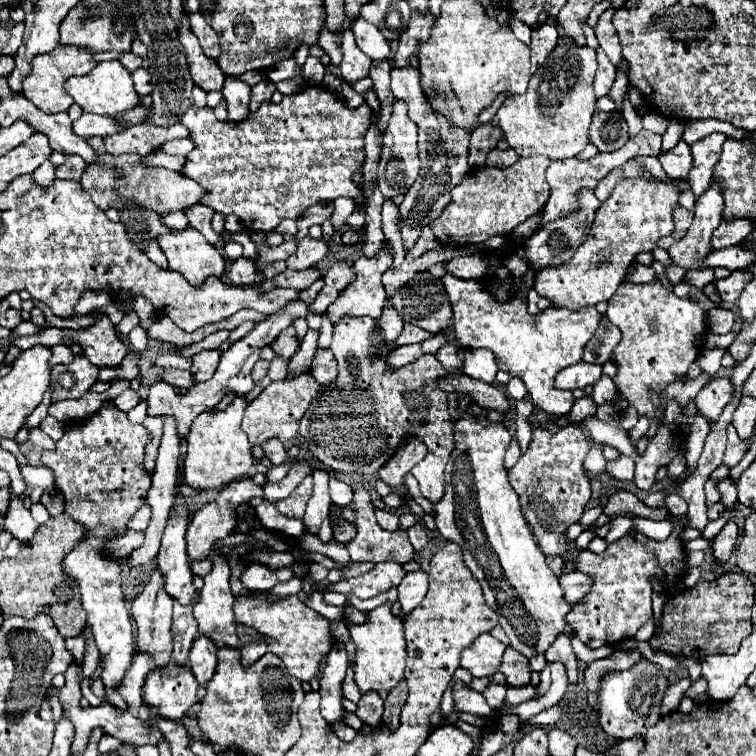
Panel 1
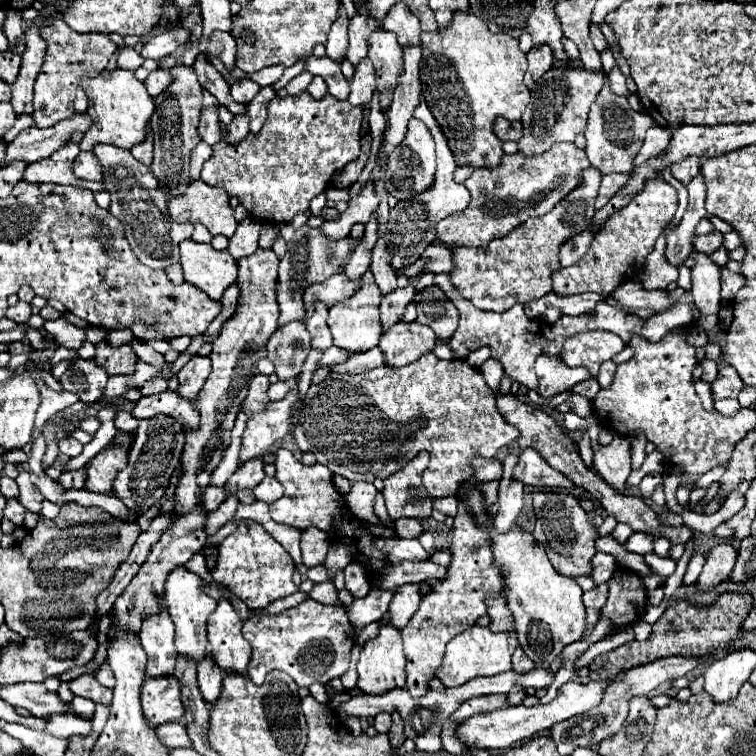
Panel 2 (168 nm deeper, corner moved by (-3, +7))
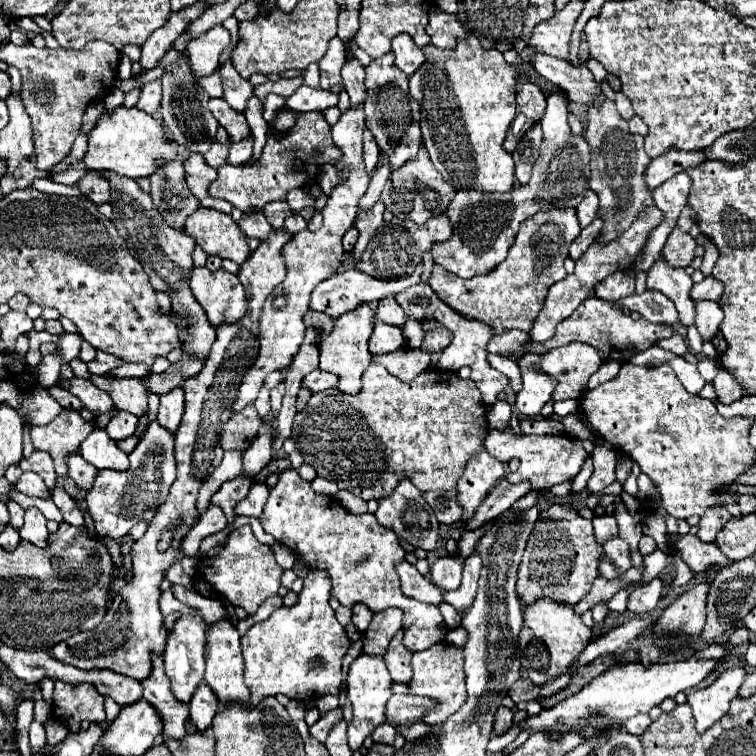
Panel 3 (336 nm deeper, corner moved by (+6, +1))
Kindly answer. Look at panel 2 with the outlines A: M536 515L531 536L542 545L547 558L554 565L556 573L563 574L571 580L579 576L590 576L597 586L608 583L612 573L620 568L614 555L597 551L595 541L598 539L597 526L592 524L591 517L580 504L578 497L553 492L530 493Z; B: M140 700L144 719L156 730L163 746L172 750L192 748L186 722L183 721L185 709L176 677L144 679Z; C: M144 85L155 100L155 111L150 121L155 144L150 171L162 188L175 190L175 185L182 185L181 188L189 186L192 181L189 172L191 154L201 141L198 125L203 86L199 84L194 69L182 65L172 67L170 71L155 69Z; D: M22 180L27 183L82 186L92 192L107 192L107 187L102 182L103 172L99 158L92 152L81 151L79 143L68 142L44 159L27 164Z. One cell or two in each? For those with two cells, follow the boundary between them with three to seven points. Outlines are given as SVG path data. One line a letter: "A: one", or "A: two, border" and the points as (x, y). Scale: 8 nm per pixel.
A: two, border (597, 551), (590, 560), (590, 576)
B: two, border (182, 721), (165, 721), (158, 725), (156, 729)
C: two, border (169, 71), (172, 78), (171, 83), (164, 92), (154, 98)
D: two, border (82, 151), (74, 159), (74, 174), (89, 181), (101, 182)

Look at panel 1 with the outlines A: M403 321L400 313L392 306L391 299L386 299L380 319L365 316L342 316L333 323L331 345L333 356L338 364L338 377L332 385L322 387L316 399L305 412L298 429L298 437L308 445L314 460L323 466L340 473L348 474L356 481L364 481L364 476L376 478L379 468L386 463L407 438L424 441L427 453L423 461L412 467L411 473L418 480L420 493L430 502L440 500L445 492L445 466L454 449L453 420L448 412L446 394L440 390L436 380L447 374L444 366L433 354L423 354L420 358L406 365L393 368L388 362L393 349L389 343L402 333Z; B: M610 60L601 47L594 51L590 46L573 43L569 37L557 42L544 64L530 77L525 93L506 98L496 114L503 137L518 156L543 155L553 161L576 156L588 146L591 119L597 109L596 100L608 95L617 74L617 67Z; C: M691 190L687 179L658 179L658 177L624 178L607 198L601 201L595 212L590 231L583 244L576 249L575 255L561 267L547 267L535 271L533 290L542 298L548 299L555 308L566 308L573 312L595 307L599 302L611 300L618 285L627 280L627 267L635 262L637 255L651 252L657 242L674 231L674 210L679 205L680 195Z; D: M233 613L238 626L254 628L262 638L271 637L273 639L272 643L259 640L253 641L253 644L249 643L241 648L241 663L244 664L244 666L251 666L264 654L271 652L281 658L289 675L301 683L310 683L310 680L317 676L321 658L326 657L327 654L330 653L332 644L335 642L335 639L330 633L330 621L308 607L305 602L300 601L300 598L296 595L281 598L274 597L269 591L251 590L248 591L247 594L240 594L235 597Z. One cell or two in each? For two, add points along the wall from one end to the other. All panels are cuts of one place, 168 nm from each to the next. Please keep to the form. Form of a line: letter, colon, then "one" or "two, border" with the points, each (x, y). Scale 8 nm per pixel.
A: one
B: two, border (595, 50), (596, 68), (592, 80), (592, 89), (597, 97)
C: one
D: one

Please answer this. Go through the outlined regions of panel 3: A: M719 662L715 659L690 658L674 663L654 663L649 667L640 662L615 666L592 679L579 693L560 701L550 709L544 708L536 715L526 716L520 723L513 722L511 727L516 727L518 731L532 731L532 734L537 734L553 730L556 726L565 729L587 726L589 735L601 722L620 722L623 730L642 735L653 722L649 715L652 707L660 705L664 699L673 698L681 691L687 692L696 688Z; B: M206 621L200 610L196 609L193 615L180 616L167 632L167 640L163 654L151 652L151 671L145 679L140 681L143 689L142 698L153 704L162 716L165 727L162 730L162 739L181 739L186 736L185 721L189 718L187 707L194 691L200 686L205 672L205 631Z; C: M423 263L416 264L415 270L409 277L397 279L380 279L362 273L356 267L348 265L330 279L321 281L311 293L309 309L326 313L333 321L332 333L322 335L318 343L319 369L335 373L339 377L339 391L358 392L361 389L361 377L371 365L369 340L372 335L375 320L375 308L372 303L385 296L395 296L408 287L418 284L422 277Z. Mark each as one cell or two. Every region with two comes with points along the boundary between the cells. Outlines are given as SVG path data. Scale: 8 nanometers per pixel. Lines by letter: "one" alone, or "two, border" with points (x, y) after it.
A: two, border (648, 712), (638, 712), (621, 722)
B: two, border (163, 654), (164, 672), (170, 683), (171, 692), (179, 701), (186, 704)
C: two, border (371, 303), (368, 301), (360, 302), (354, 308), (334, 317)

